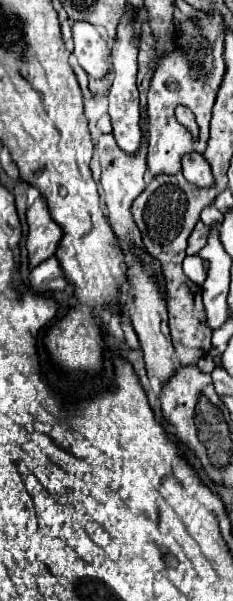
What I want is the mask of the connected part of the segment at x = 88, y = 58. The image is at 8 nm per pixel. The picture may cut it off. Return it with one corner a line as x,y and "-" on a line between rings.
73,22
73,40
73,54
77,56
79,66
93,78
105,76
111,58
107,38
89,22

